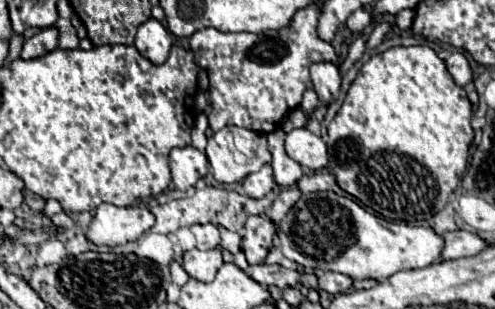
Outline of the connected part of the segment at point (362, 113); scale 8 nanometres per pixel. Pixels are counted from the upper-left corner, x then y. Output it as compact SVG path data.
M392 47L384 53L378 53L378 55L370 57L370 61L364 63L358 77L352 81L352 85L348 89L348 95L346 95L338 115L328 125L328 155L330 155L328 167L332 169L340 189L344 189L352 197L356 197L364 207L372 209L376 215L384 217L386 221L406 221L406 223L426 221L426 219L434 217L438 211L442 211L446 207L450 195L454 193L454 189L462 181L462 175L464 175L466 165L468 165L468 149L470 149L470 143L474 139L470 119L472 119L472 105L466 97L466 91L460 85L454 83L454 79L446 71L444 61L430 47Z

